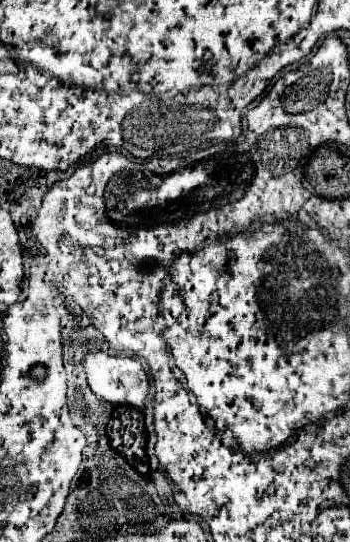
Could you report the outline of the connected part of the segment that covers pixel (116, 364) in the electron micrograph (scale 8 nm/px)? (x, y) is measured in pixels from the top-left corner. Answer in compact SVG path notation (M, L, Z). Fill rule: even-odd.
M95 351L95 353L89 353L83 357L83 365L85 365L87 383L95 395L103 397L105 401L109 401L113 405L133 405L137 409L143 409L149 383L147 383L147 375L145 375L143 367L137 359L113 357L113 355L107 355L105 351Z

